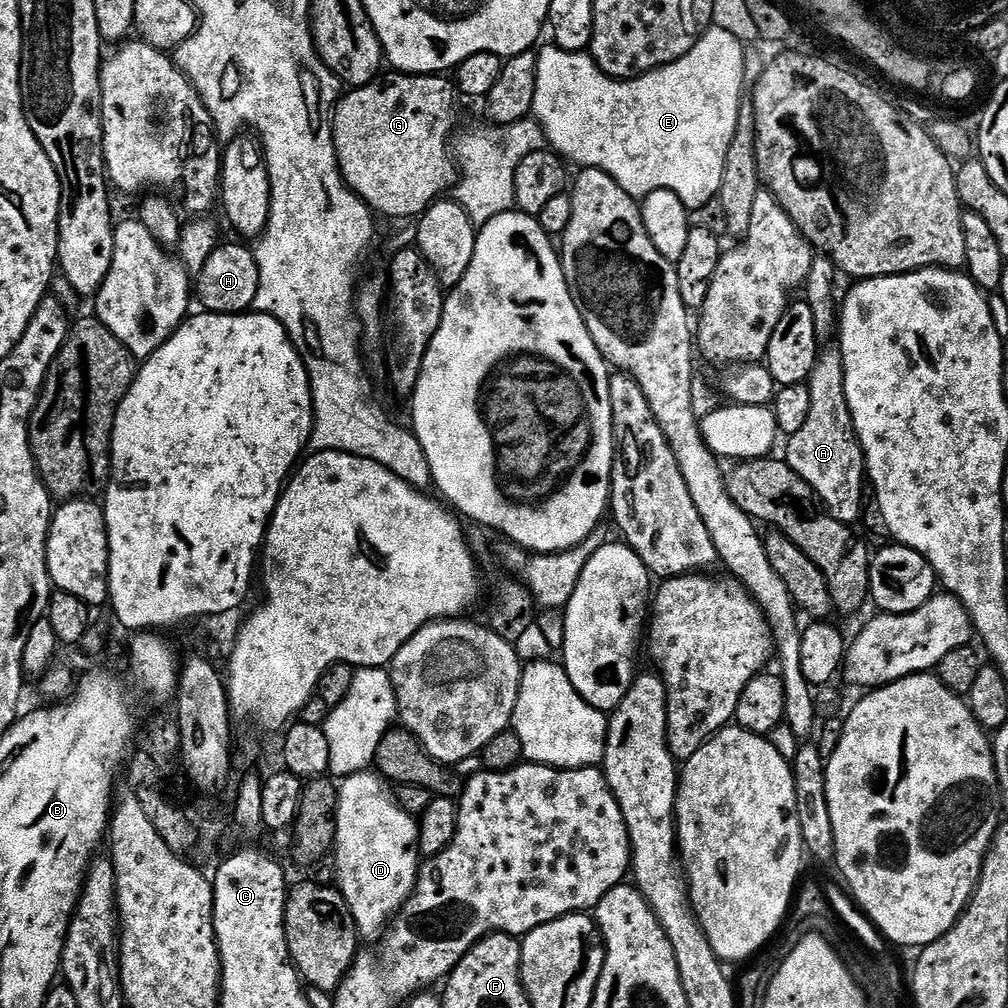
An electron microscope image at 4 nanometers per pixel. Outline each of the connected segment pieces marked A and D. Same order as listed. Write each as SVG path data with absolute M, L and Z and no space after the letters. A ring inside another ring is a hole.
M826 347L819 353L806 385L810 391L808 417L802 430L789 435L786 461L800 475L805 485L825 504L827 515L852 526L860 516L866 492L864 451L856 438L852 415L844 393L844 360L839 347Z
M365 770L343 777L339 781L338 787L339 796L334 815L336 831L334 856L336 852L337 880L335 883L338 885L341 895L344 896L357 925L364 928L365 926L376 928L380 923L383 925L412 895L422 863L421 857L416 857L421 829L418 827L417 817L412 817L415 815L407 807L401 806L395 799L392 801L384 793L385 781L375 771Z

